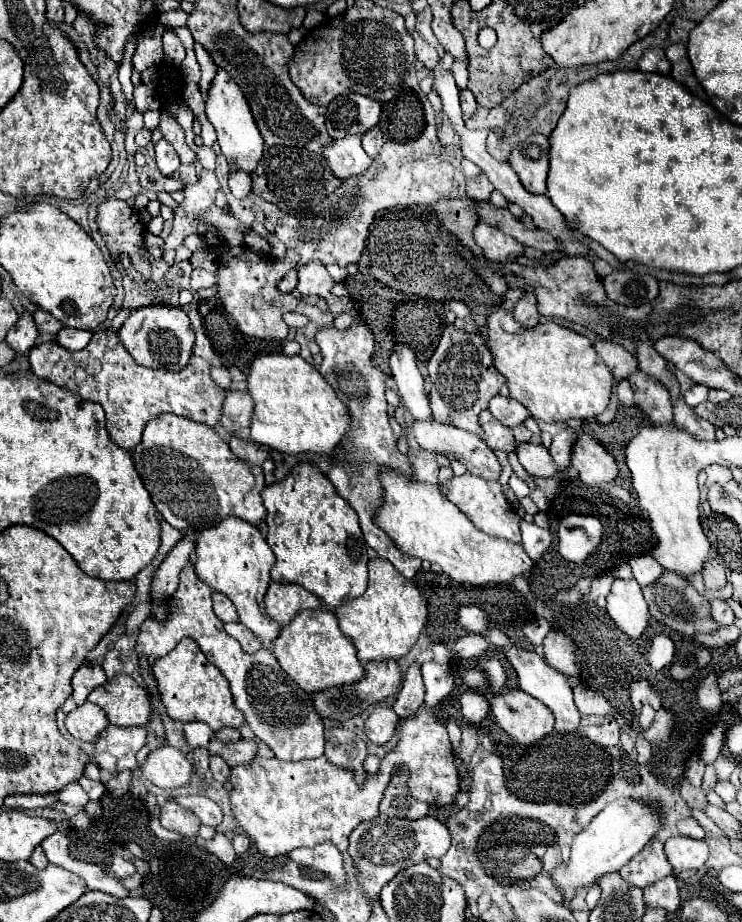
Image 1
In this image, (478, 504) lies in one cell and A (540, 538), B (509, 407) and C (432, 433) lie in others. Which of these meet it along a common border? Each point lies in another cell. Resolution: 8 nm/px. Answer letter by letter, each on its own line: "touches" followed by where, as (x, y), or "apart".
A: touches (520, 531)
B: apart
C: touches (481, 477)

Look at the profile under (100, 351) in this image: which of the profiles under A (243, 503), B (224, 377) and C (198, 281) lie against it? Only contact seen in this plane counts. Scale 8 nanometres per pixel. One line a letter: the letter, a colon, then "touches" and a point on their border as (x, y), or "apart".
A: touches (175, 415)
B: touches (215, 381)
C: apart

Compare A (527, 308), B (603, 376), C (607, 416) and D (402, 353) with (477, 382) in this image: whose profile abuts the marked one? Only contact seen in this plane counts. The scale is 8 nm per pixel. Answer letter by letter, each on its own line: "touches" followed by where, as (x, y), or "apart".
A: apart
B: touches (492, 360)
C: apart
D: touches (431, 407)

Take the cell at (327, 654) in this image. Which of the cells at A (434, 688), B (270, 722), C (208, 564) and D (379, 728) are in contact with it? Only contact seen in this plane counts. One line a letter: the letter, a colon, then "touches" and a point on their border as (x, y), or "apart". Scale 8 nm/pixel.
A: apart
B: touches (287, 673)
C: touches (275, 638)
D: apart

